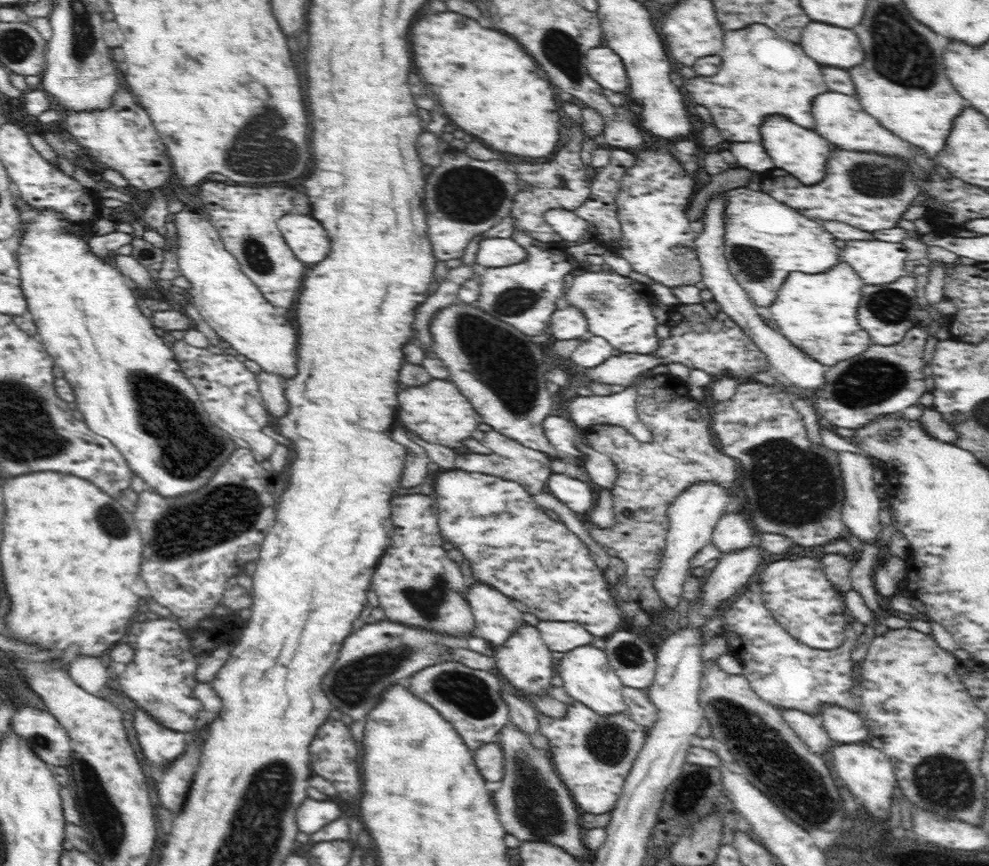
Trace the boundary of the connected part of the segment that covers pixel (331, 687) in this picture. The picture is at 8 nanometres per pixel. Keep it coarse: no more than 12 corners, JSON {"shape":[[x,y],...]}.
{"shape":[[387,618],[342,642],[322,677],[365,720],[384,690],[450,661],[459,638]]}

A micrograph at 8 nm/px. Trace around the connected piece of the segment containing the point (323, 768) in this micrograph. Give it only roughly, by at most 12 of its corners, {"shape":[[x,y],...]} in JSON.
{"shape":[[328,718],[310,746],[316,775],[344,802],[362,790],[359,744]]}

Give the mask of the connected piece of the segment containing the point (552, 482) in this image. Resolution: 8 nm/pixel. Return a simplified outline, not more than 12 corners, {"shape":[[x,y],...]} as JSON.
{"shape":[[552,473],[550,493],[581,519],[594,506],[592,488]]}

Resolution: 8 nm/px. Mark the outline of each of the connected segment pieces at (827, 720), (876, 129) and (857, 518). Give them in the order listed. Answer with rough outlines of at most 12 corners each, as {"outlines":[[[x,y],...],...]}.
{"outlines":[[[824,703],[818,715],[834,744],[871,738],[860,714]],[[824,92],[815,128],[833,147],[915,164],[912,146],[854,95]],[[838,453],[841,517],[862,542],[880,538],[872,457]]]}

